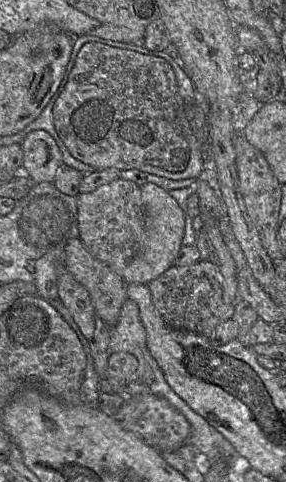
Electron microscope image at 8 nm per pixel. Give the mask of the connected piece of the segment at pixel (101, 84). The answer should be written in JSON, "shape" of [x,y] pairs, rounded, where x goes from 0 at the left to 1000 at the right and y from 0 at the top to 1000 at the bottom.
{"shape":[[[318,75],[318,85],[287,95],[238,168],[189,214],[182,245],[210,288],[262,330],[336,351],[493,353],[493,344],[524,342],[594,357],[643,355],[668,326],[647,284],[668,274],[668,257],[605,139],[570,120],[402,100],[367,87]]]}

